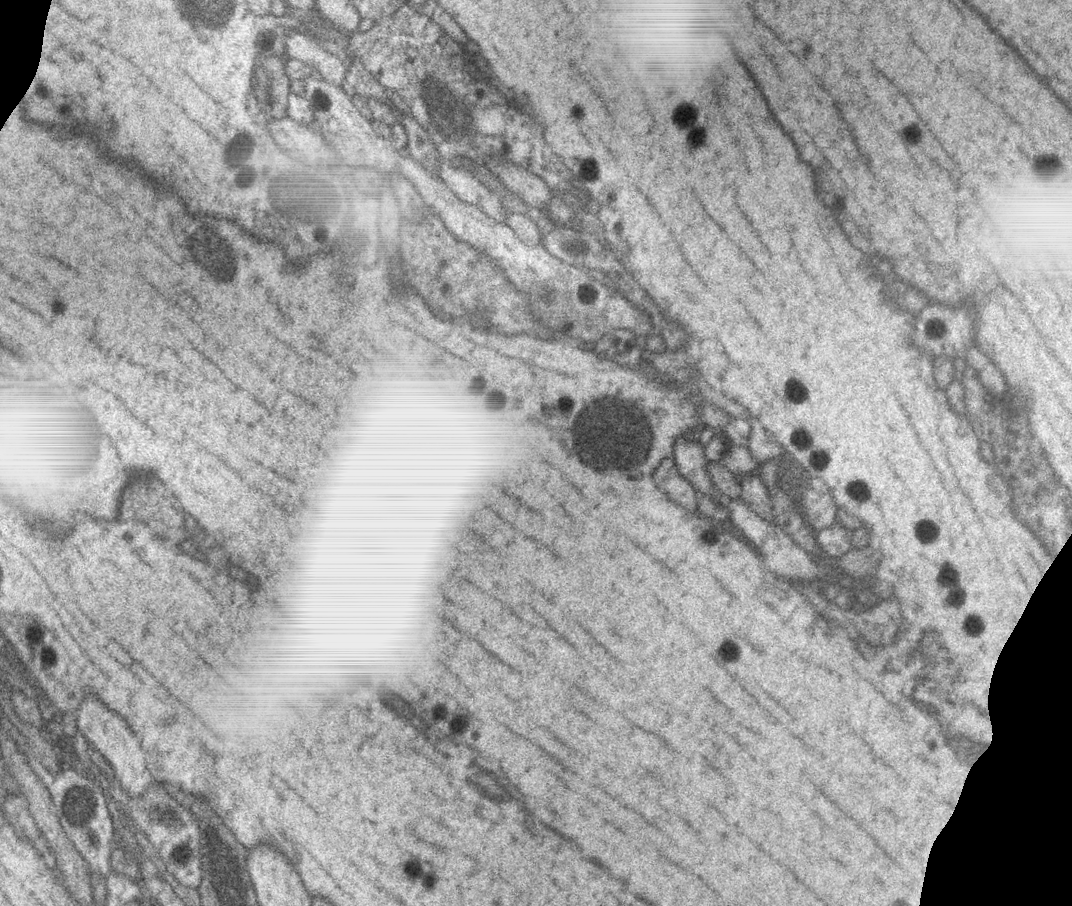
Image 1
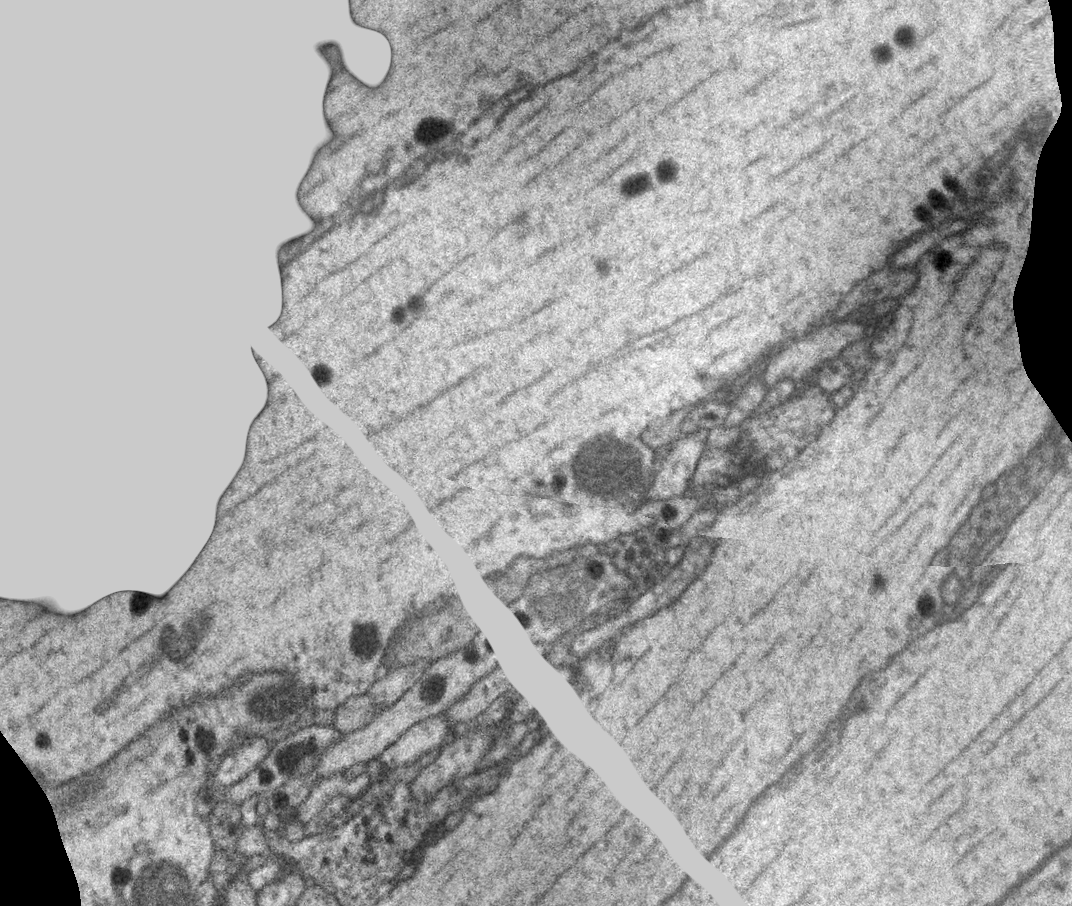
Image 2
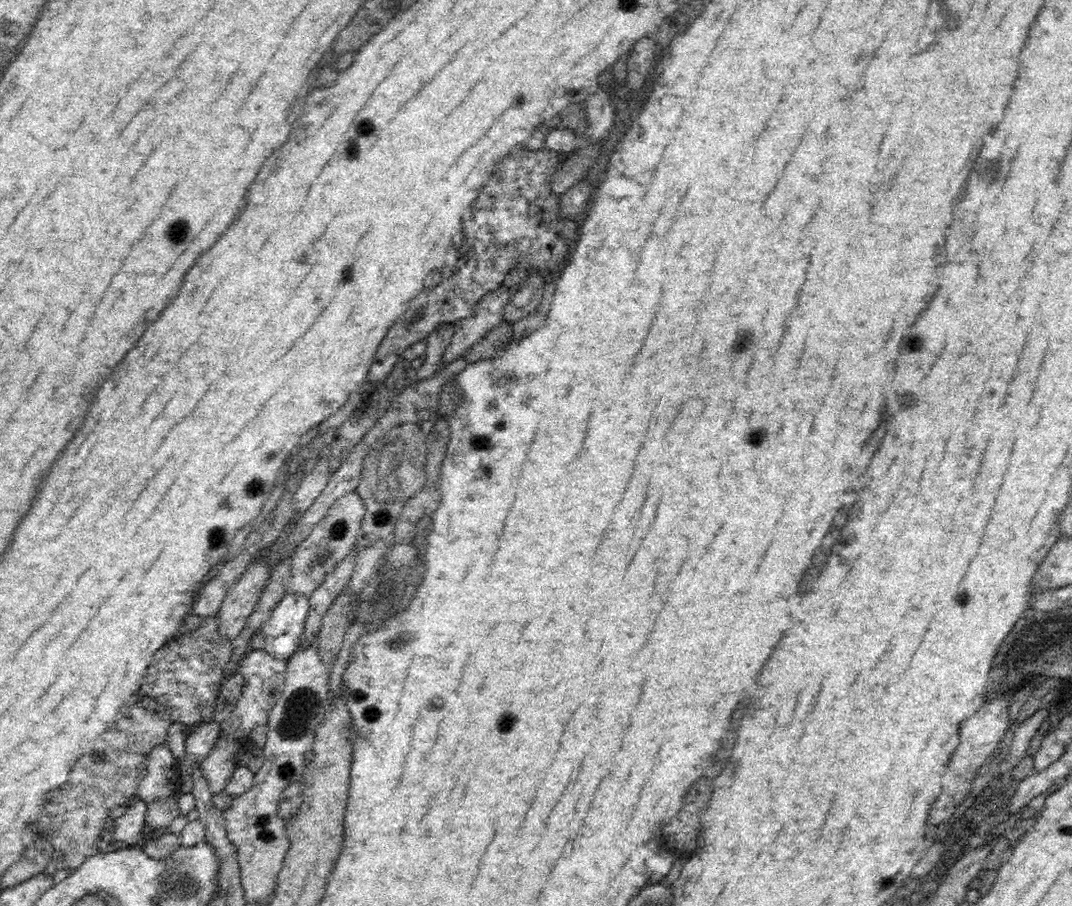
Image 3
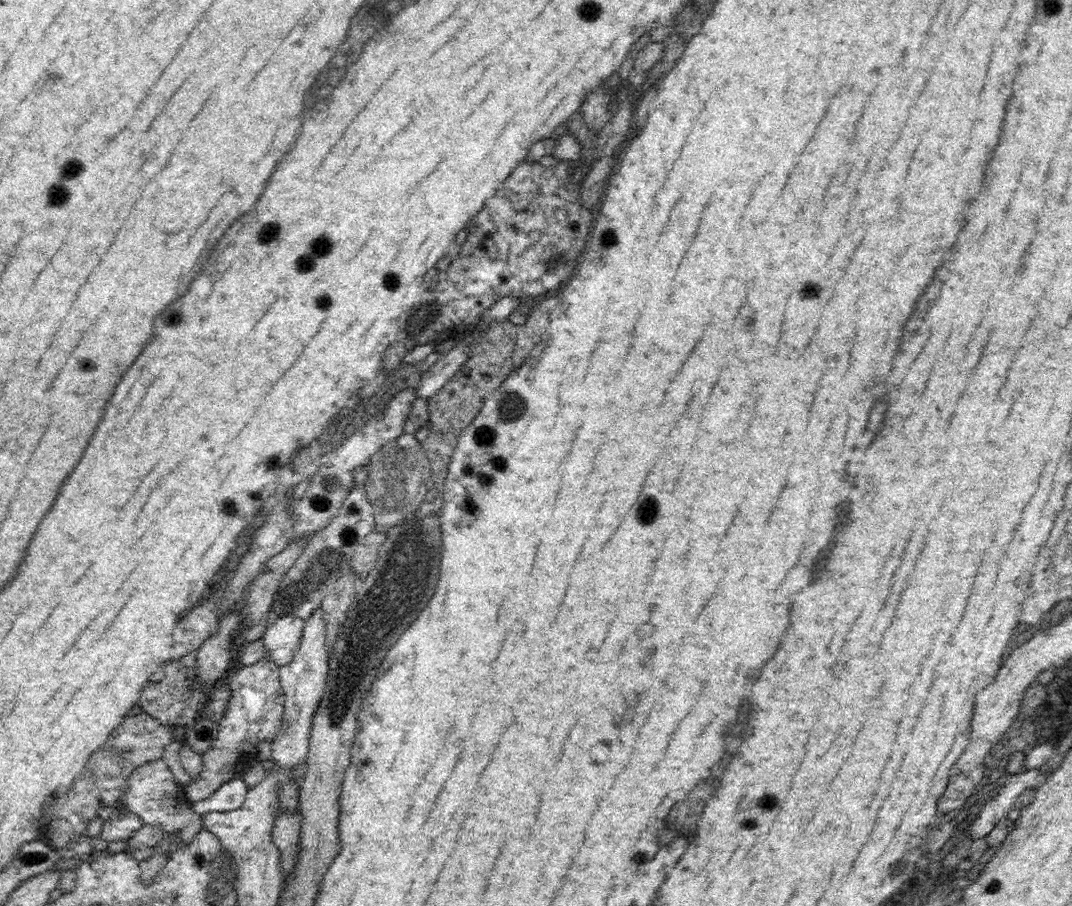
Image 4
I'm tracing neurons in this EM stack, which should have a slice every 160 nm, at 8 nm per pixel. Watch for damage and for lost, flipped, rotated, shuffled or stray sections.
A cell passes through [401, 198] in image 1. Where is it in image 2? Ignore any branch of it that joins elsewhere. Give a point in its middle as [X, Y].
[389, 687]

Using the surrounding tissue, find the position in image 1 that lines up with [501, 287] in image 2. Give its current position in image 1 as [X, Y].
[492, 610]

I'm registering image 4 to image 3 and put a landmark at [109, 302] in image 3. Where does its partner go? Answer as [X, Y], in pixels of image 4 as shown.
[107, 312]

